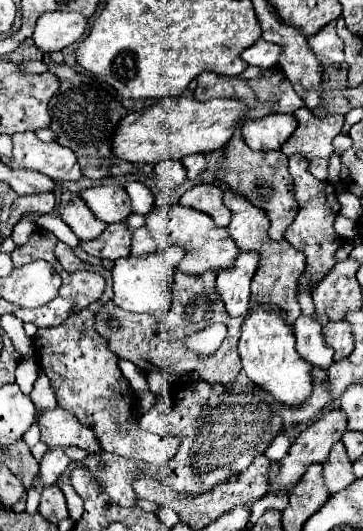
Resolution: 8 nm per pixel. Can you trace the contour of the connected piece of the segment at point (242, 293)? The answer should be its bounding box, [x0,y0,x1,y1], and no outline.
[217,251,259,317]

